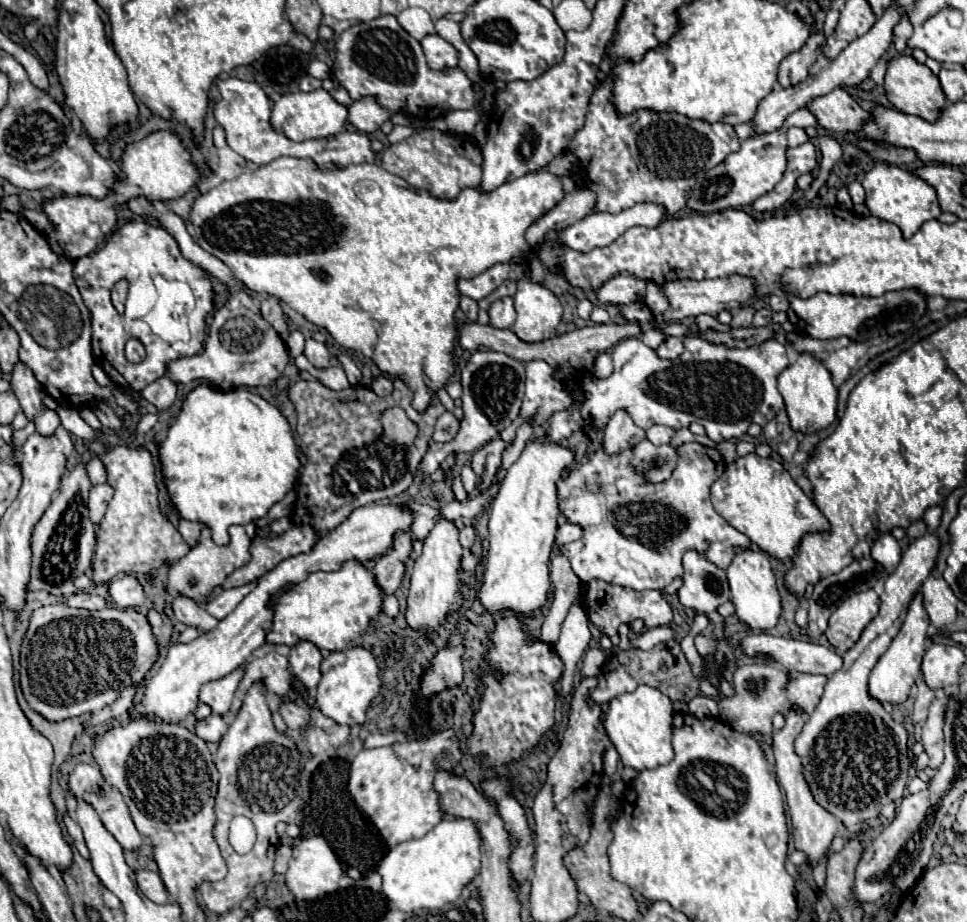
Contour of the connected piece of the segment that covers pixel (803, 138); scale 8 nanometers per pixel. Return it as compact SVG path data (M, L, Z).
M789 127L787 129L787 141L791 147L797 147L797 145L803 145L809 141L807 133L801 129L801 127Z

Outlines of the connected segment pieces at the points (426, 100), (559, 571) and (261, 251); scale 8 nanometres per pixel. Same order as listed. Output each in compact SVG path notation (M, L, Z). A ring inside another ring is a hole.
M393 15L345 29L337 37L333 75L353 99L373 95L391 113L403 113L411 119L435 119L451 111L471 109L477 103L475 87L467 75L459 67L433 71L425 63L419 41L403 31Z
M555 555L551 561L551 583L553 583L553 603L543 619L541 639L545 643L557 643L561 625L571 609L571 605L581 597L583 585L579 577L573 573L567 557Z
M279 157L271 161L269 165L263 165L255 171L245 171L233 181L225 181L205 195L199 195L191 207L191 223L195 227L195 239L201 249L223 261L239 279L243 285L247 285L251 291L257 293L269 293L275 295L277 299L289 303L297 313L301 313L307 321L327 329L339 345L345 349L355 349L363 353L365 357L373 359L381 373L389 377L401 377L407 381L407 385L413 389L413 407L417 411L425 411L429 405L429 391L437 391L439 387L445 387L449 375L453 373L453 341L455 341L455 309L459 305L459 291L457 291L457 279L465 277L471 279L485 269L489 269L495 263L509 263L513 257L525 257L529 253L529 245L525 239L527 227L531 227L539 217L543 217L547 211L551 211L561 199L565 197L563 193L563 183L559 175L549 173L547 169L539 169L535 173L527 173L515 181L503 183L501 187L493 189L491 193L481 191L481 187L469 187L463 189L457 199L437 199L425 189L415 189L409 187L407 181L401 177L395 177L381 169L379 165L349 165L345 169L333 169L333 171L319 171L313 161L309 159L293 159L293 157Z

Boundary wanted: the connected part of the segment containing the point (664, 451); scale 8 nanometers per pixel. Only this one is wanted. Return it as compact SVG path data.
M643 439L633 447L631 467L647 481L647 483L663 483L671 479L671 473L677 465L677 447L667 445L653 445L651 441Z

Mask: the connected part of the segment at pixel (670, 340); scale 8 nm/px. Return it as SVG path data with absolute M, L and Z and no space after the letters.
M665 337L665 341L657 347L657 355L663 359L677 359L683 353L681 337Z

